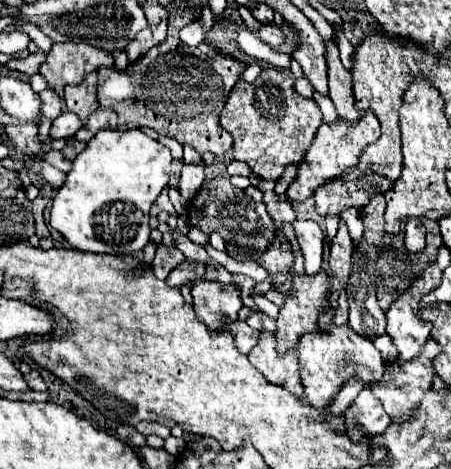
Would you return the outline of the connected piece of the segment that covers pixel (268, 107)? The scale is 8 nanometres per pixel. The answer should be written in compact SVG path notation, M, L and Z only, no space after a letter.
M275 68L261 70L255 82L237 82L225 102L225 108L219 114L219 124L233 136L233 158L249 164L249 168L263 180L279 180L285 166L299 164L305 158L307 148L313 142L315 130L321 126L321 110L315 100L301 98L295 92L293 76L289 72L281 72Z

